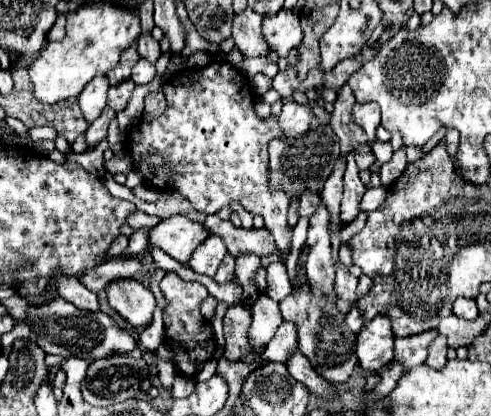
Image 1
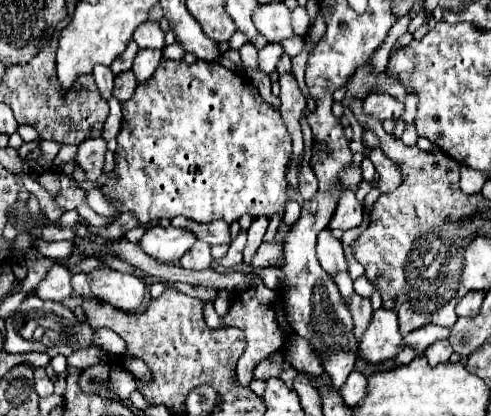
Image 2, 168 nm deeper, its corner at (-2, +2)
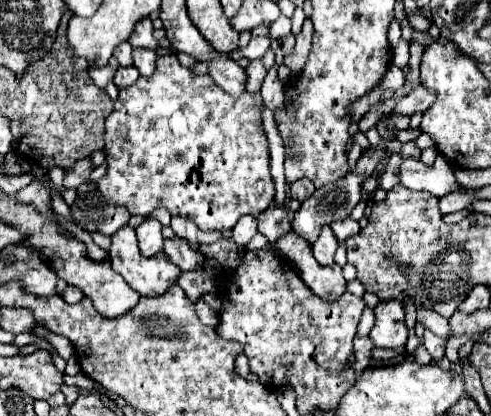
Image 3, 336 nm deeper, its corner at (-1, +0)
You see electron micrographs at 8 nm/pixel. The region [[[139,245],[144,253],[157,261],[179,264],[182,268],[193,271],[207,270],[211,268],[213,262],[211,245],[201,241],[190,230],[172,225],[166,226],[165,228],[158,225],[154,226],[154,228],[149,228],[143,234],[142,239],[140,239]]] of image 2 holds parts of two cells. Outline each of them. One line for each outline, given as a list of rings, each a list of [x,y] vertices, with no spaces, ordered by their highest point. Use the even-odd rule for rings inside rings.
[[[172,225],[162,228],[154,226],[143,234],[139,245],[144,253],[157,261],[178,264],[199,238],[185,228]]]
[[[200,239],[179,260],[179,266],[193,271],[202,271],[211,268],[213,262],[212,248]]]

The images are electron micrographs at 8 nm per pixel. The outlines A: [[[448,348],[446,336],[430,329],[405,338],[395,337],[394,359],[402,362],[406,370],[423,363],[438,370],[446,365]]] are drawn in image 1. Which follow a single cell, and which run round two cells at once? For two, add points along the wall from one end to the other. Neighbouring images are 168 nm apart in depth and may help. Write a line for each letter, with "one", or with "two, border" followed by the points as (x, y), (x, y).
A: two, border (438, 334), (427, 347), (425, 362)

